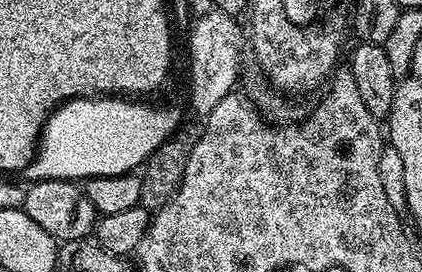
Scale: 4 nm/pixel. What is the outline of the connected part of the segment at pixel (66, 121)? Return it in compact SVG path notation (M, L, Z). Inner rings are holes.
M87 97L87 98L73 98L65 102L61 106L49 114L48 121L44 125L44 129L40 134L40 139L37 142L36 154L32 158L31 163L22 171L23 177L25 176L29 182L33 181L48 181L51 178L58 178L60 180L75 180L84 181L90 177L112 177L114 174L124 174L133 172L134 167L139 168L144 161L148 159L150 154L154 152L166 140L173 138L174 131L179 127L182 121L182 111L178 107L172 105L152 105L150 103L136 103L134 99L125 99L122 97Z

